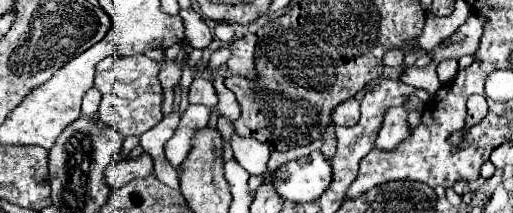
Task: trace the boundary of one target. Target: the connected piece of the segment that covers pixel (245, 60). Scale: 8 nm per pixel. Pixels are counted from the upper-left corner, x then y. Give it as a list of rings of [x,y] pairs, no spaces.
[[[245,34],[243,38],[231,42],[231,58],[227,62],[229,72],[241,74],[245,78],[255,78],[255,64],[253,64],[253,52],[255,52],[257,36],[255,34]]]

